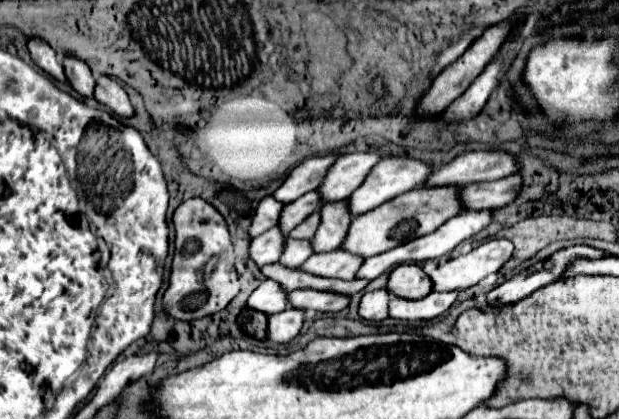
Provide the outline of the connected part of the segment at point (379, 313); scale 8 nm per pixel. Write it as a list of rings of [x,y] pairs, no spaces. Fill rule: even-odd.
[[[387,288],[367,292],[367,294],[361,298],[359,314],[361,314],[365,320],[371,320],[371,322],[385,320],[385,318],[389,316],[389,298],[391,298],[391,294],[389,294]]]

